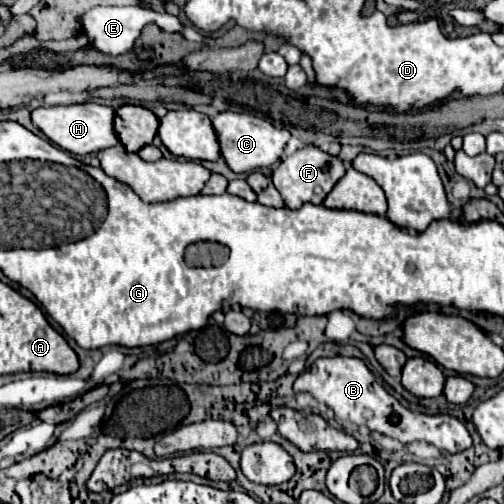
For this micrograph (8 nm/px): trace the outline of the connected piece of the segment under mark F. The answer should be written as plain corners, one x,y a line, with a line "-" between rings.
307,146
307,148
297,150
295,154
283,158
279,162
279,166
273,170
271,178
273,178
275,188
283,196
285,206
291,208
291,210
297,210
305,202
321,204
343,174
345,174
345,166
337,156
331,156
331,154
327,154
327,152
323,152
323,150
315,148
315,146

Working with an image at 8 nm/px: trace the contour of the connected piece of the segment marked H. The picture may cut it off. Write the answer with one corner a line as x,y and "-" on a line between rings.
85,102
85,104
73,104
73,106
49,106
49,108
37,108
33,110
33,124
57,146
63,150
85,156
85,154
95,154
99,150
111,148
119,144
119,138
113,128
115,120
115,110
111,106
101,106
95,102

